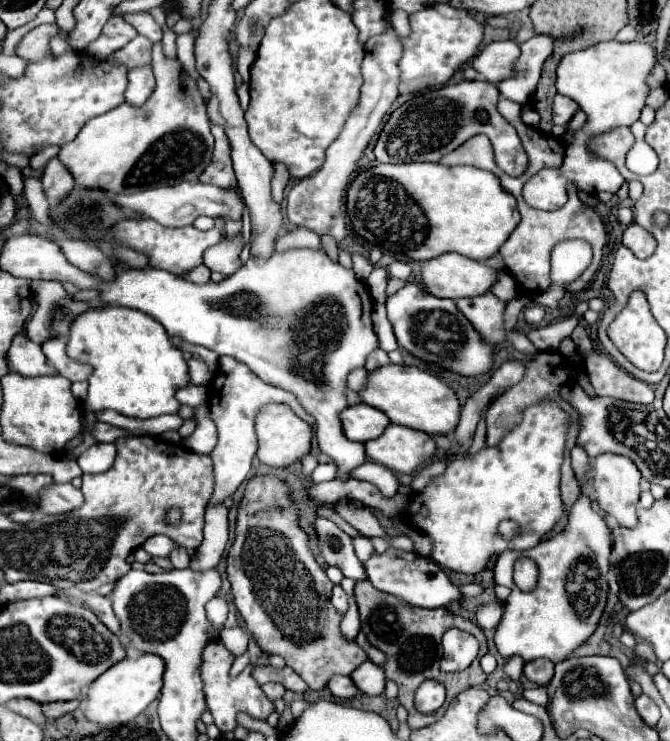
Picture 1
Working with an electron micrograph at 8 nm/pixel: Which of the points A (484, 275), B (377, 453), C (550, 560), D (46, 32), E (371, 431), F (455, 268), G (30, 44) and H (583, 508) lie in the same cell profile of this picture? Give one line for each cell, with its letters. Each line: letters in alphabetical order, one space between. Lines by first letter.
A F
B
C H
D G
E

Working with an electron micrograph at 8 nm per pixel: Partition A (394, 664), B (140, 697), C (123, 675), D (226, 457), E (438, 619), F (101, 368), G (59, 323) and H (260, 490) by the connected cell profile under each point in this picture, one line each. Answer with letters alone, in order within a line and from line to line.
A E
B C
D
F
G
H

